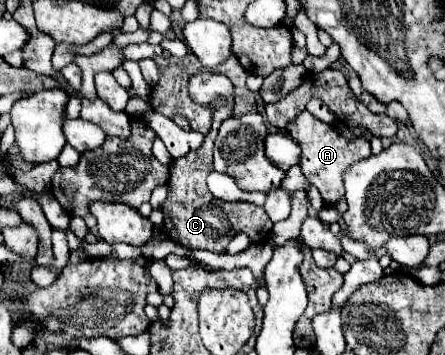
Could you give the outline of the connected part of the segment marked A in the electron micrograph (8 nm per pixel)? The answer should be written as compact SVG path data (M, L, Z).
M303 110L293 122L287 124L287 132L289 136L301 146L303 150L303 156L301 156L301 170L305 174L305 178L319 188L325 204L333 204L337 202L343 194L345 194L345 188L343 188L343 170L347 170L347 166L371 156L371 146L365 138L355 138L355 140L349 140L345 138L337 128L333 128L331 124L325 124L321 120L317 120L311 112Z

